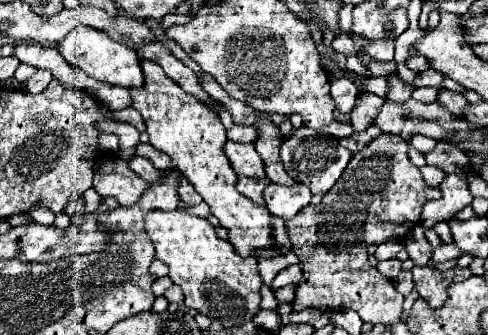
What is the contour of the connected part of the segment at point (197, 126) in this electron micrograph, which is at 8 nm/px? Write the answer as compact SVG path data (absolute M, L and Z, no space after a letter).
M141 61L141 69L145 83L143 89L131 89L131 99L133 107L143 115L151 145L171 157L173 167L177 167L195 187L195 191L211 207L211 213L219 219L221 227L229 229L229 241L239 255L247 257L255 255L255 249L273 247L271 213L235 191L237 175L223 151L227 135L219 115L211 107L205 107L197 97L177 87L177 83L173 83L173 79L169 79L157 63Z

